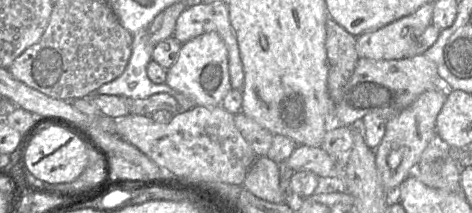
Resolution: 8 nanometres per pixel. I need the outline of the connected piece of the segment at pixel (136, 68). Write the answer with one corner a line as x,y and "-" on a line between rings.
148,27
132,33
132,51
124,72
116,79
95,90
97,94
118,95
145,99
156,93
167,93
178,102
178,113
192,109
196,104
167,84
155,84
147,75
147,65
152,60
155,45
150,42

